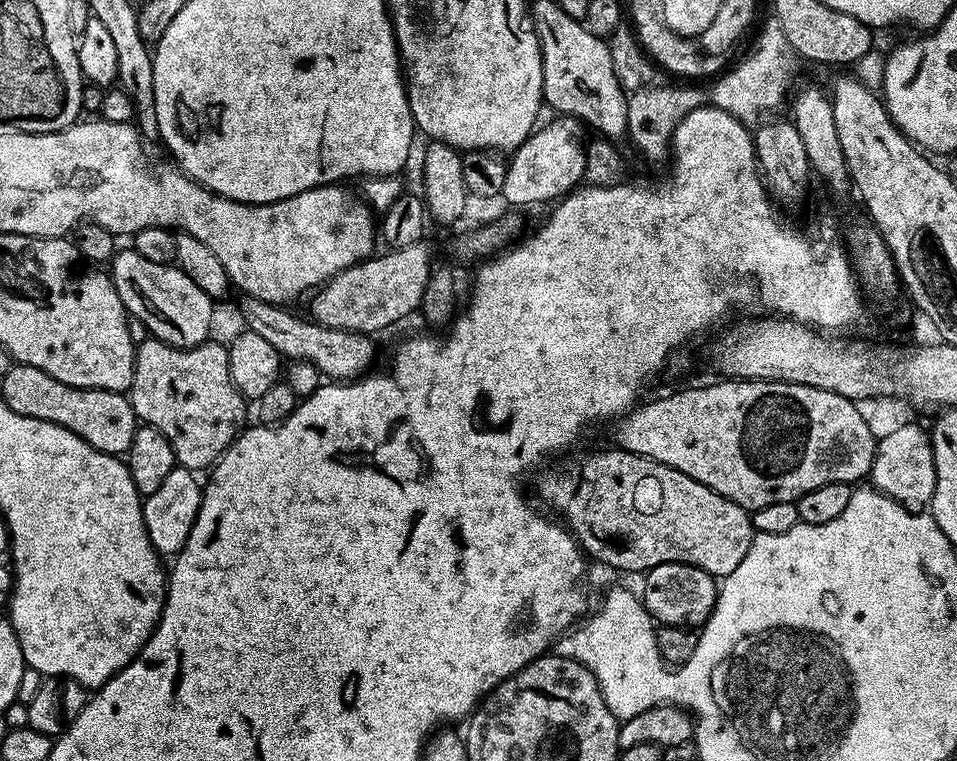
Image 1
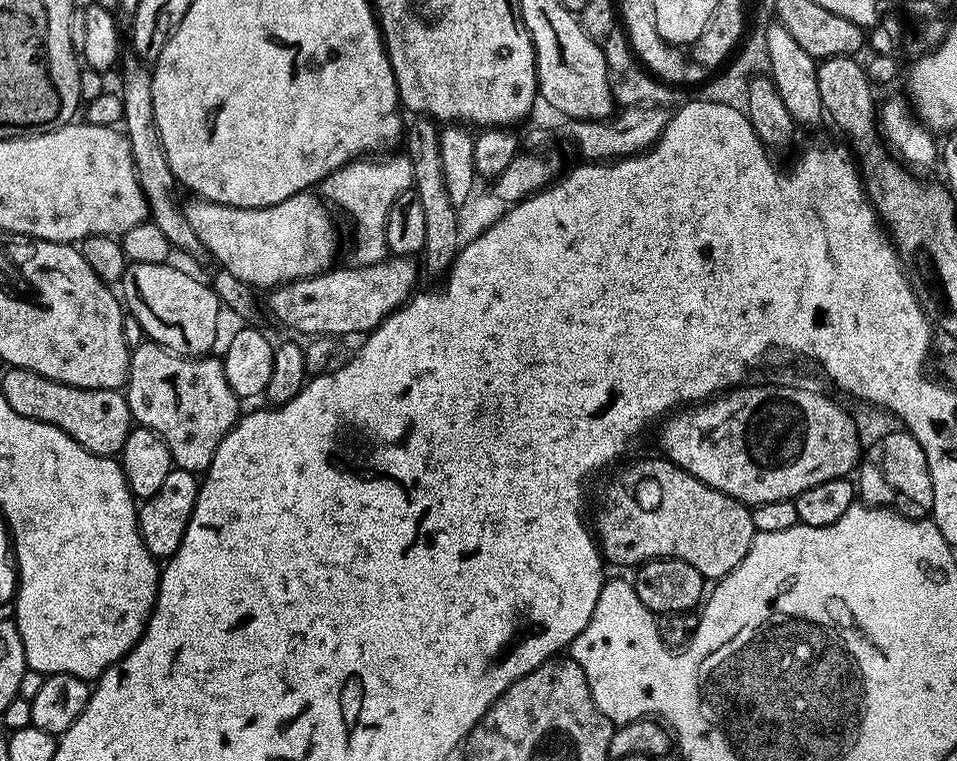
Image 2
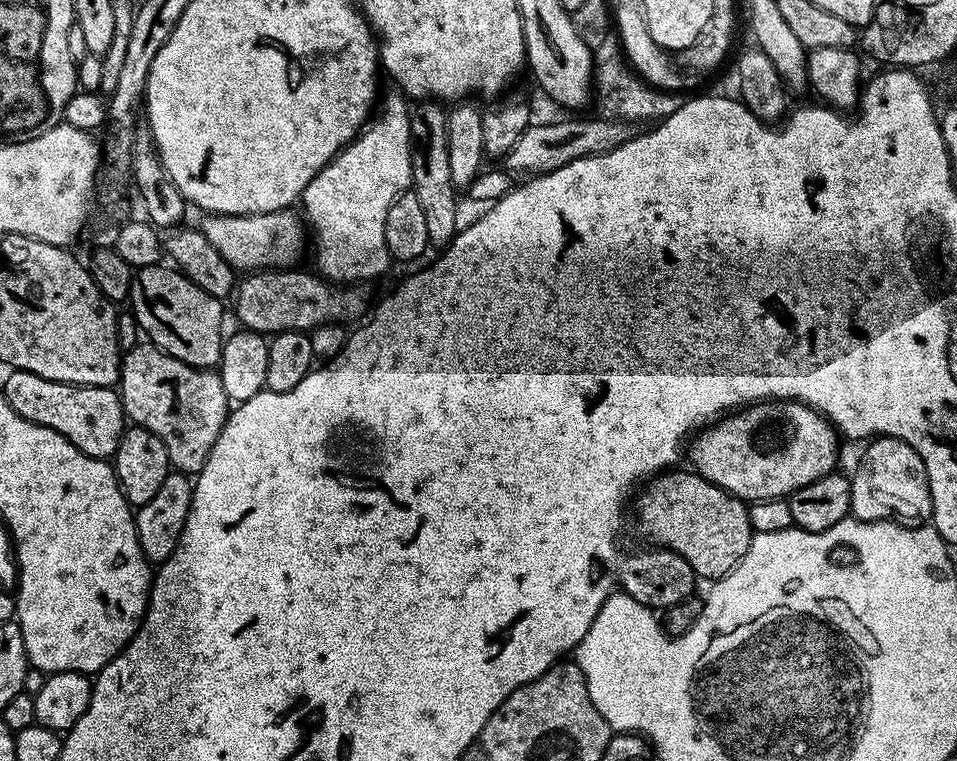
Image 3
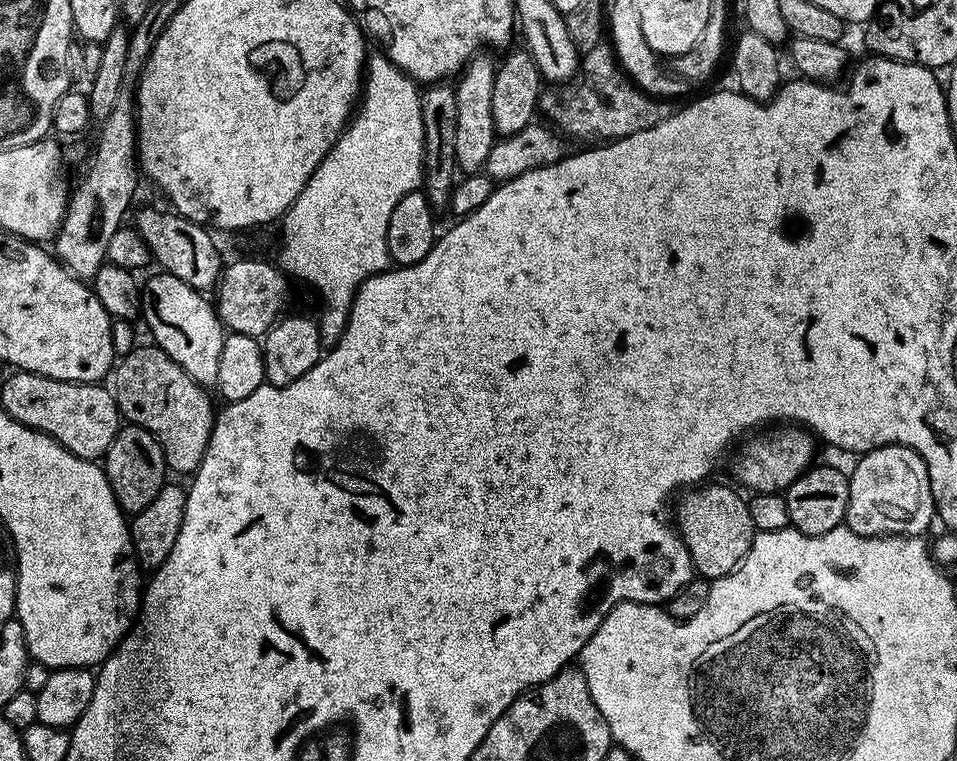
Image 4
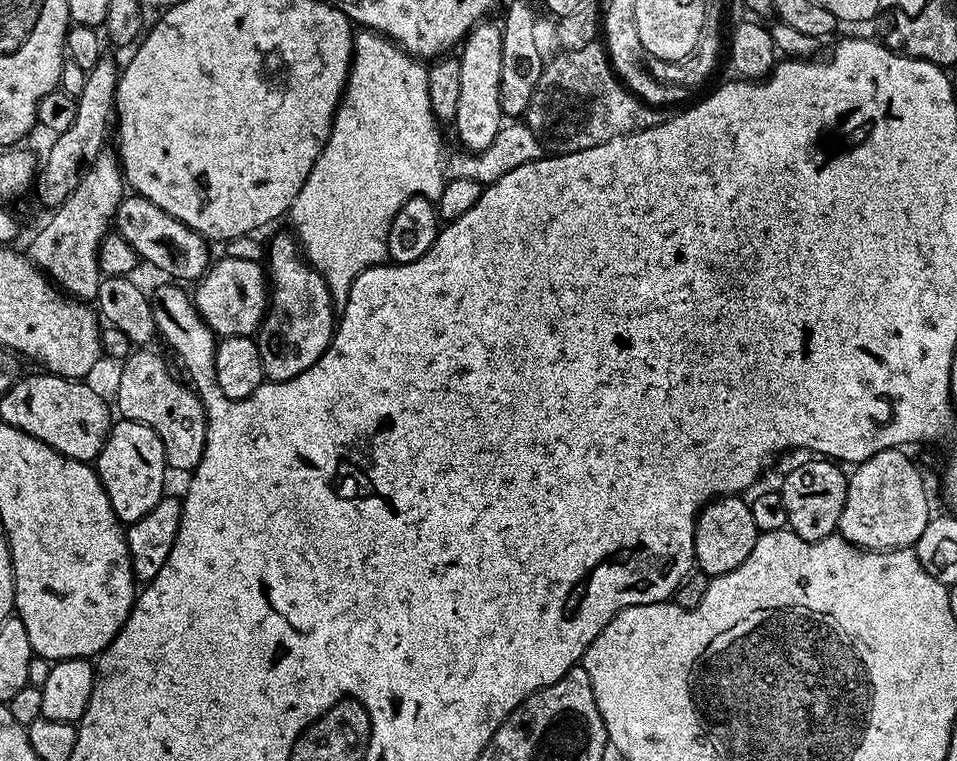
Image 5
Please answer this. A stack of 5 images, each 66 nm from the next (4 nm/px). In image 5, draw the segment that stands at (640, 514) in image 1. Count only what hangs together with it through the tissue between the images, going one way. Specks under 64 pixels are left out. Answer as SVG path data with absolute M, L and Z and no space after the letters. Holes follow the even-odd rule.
M734 495L722 496L709 502L696 518L695 567L711 578L742 566L742 562L750 558L750 550L754 550L760 533L754 526L754 514L750 514L750 503L747 499Z

